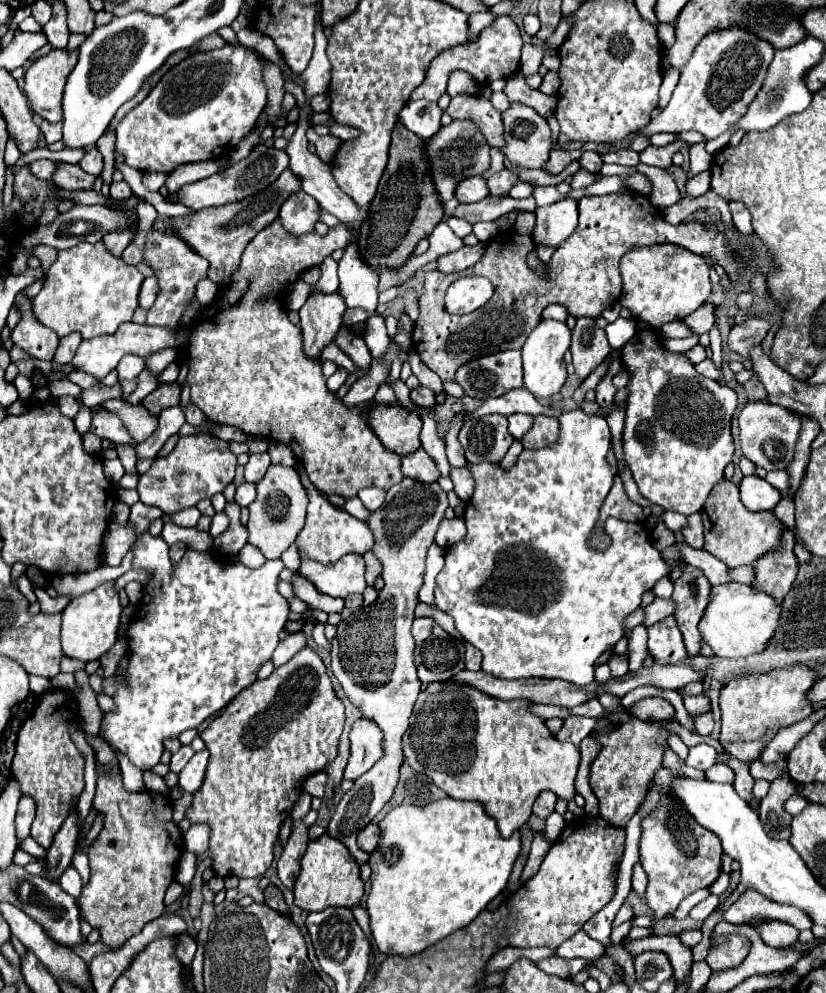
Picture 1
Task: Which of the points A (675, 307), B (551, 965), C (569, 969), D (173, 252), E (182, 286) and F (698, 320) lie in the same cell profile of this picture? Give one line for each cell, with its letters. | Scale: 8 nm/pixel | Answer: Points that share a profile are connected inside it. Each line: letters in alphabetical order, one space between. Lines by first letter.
A
B C
D E
F

